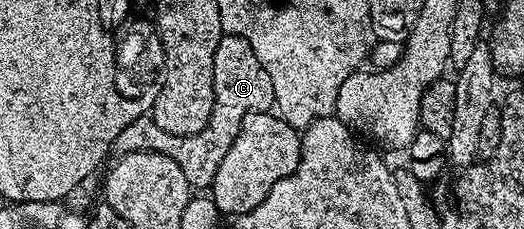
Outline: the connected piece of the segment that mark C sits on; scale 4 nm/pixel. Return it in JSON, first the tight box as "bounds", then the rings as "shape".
{"bounds":[112,33,275,191],"shape":[[[222,33],[219,48],[215,52],[213,91],[213,111],[201,132],[191,136],[175,136],[171,132],[163,132],[152,116],[142,116],[131,120],[131,124],[127,124],[127,128],[115,136],[112,153],[120,156],[150,150],[166,154],[175,160],[175,164],[179,164],[179,168],[183,168],[183,176],[187,176],[187,184],[194,191],[208,191],[215,180],[220,161],[227,156],[231,144],[235,144],[235,136],[239,136],[239,124],[243,124],[243,116],[269,112],[275,106],[271,76],[267,76],[263,64],[259,64],[255,52],[251,52],[251,44],[241,34]]]}

